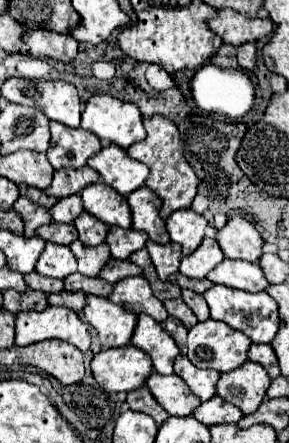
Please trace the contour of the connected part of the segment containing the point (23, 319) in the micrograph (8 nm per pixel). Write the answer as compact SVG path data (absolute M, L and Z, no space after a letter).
M48 306L42 312L24 310L16 316L16 346L28 346L50 338L74 344L82 352L90 346L88 324L84 324L74 310Z

